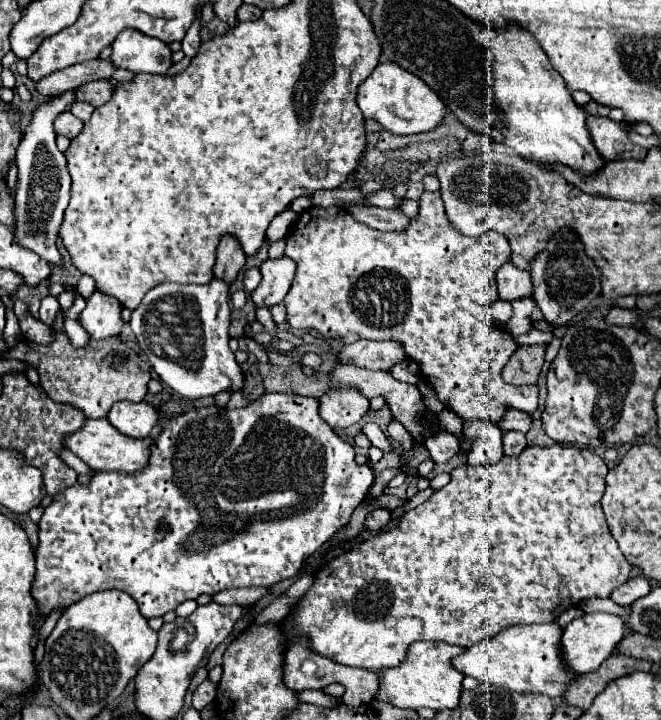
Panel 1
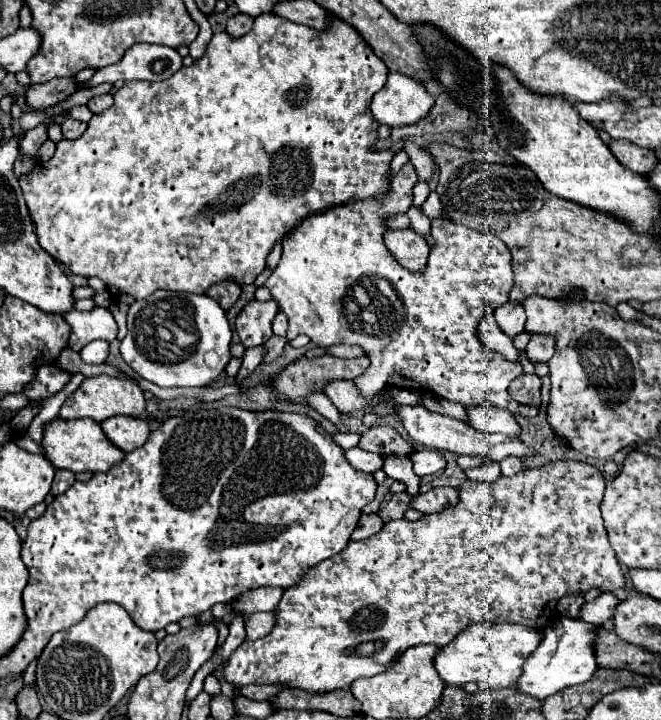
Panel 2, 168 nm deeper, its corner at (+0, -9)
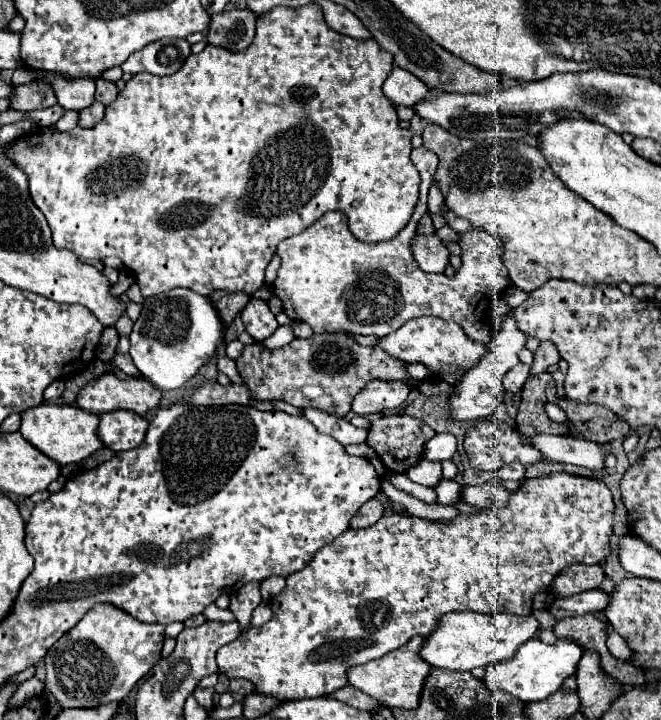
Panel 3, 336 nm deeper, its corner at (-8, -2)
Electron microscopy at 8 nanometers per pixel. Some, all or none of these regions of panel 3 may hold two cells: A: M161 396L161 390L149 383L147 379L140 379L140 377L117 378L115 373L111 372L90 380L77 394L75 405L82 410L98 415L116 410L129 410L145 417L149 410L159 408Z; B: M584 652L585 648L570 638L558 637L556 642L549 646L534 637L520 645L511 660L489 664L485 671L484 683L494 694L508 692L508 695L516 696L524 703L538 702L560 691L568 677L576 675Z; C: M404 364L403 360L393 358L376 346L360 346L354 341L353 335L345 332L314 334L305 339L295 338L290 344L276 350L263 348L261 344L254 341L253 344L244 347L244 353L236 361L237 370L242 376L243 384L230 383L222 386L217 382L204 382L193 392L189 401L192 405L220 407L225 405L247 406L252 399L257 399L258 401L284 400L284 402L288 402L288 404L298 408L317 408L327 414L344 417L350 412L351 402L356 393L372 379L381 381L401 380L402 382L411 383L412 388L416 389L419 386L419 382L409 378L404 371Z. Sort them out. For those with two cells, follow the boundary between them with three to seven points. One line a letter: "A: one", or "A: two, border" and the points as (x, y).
A: one
B: one
C: one

